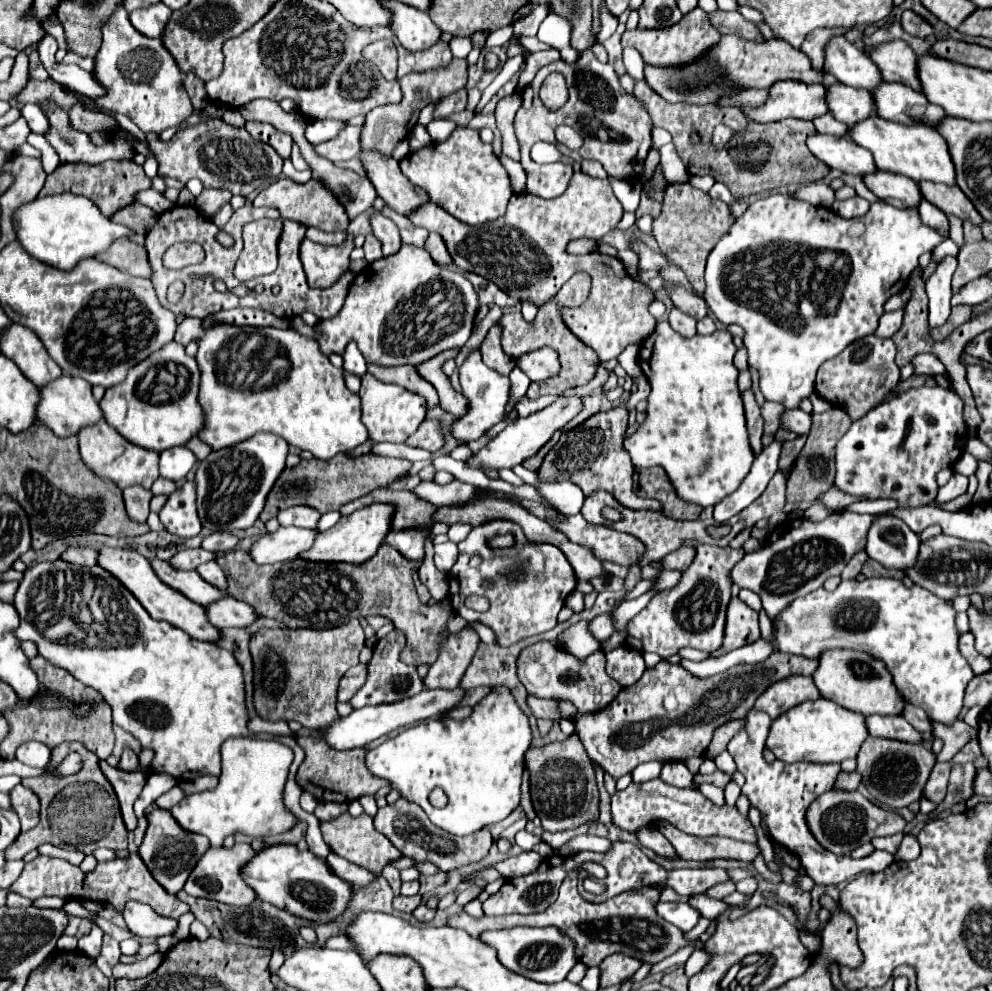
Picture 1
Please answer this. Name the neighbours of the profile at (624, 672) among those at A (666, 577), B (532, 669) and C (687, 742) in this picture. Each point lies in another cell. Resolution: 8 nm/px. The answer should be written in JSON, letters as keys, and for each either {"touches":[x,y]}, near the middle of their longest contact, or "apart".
{"A":"apart","B":{"touches":[608,673]},"C":{"touches":[636,681]}}

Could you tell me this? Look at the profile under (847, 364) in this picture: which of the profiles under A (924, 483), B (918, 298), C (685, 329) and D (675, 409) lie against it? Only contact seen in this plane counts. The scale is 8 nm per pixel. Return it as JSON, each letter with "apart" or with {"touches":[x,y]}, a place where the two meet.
{"A":{"touches":[873,408]},"B":{"touches":[896,353]},"C":"apart","D":"apart"}

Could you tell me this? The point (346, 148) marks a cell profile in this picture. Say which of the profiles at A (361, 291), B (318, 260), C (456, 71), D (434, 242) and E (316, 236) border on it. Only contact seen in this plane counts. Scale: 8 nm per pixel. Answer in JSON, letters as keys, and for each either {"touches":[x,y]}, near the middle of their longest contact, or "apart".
{"A":"apart","B":"apart","C":{"touches":[360,138]},"D":"apart","E":"apart"}

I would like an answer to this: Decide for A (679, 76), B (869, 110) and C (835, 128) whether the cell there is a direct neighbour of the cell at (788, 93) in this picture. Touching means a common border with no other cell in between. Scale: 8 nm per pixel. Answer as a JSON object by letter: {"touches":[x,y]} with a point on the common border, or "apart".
{"A":{"touches":[796,80]},"B":{"touches":[826,100]},"C":{"touches":[820,115]}}

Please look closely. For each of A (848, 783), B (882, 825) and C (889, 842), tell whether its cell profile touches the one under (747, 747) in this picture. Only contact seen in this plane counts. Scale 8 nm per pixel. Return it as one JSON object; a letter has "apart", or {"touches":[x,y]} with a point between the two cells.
{"A":{"touches":[836,778]},"B":{"touches":[811,830]},"C":{"touches":[885,851]}}

